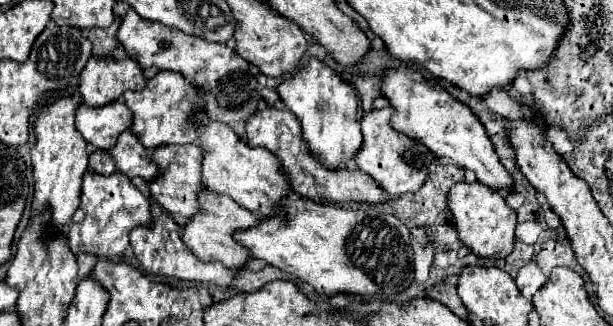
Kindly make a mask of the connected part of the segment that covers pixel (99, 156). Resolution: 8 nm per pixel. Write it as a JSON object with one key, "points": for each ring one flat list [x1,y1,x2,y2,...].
{"points":[[93,150,89,154,89,168,95,170,97,174,103,174,103,176,109,176,109,174,113,174,117,170,115,164,113,164,113,158,105,156,101,150]]}

